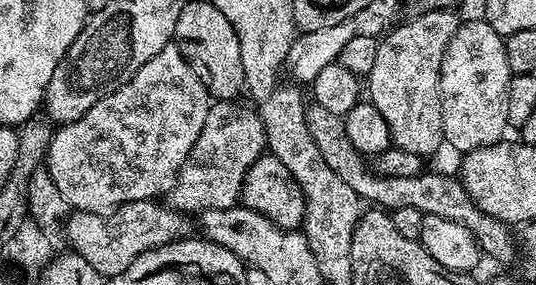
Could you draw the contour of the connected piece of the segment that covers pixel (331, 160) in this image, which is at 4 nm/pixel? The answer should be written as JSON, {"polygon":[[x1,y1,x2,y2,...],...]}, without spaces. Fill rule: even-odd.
{"polygon":[[311,102,306,108,306,121,308,133,312,133,312,141,316,141,316,149,320,149,324,162,348,186,356,189,359,199,390,213,396,209,420,209,422,216,435,215,444,217,447,221,456,221,472,233,483,256,491,255,502,263,508,262,513,255,516,255,516,239,515,236,514,239,510,236,511,228,496,221,496,217,488,217,488,213,481,211,468,197,461,178,454,176,453,179,450,175,429,175,429,173,416,177,384,177,377,171,368,169,367,160,359,151,352,149,352,141,348,141,348,133,344,133,344,118,336,114,333,106]]}

